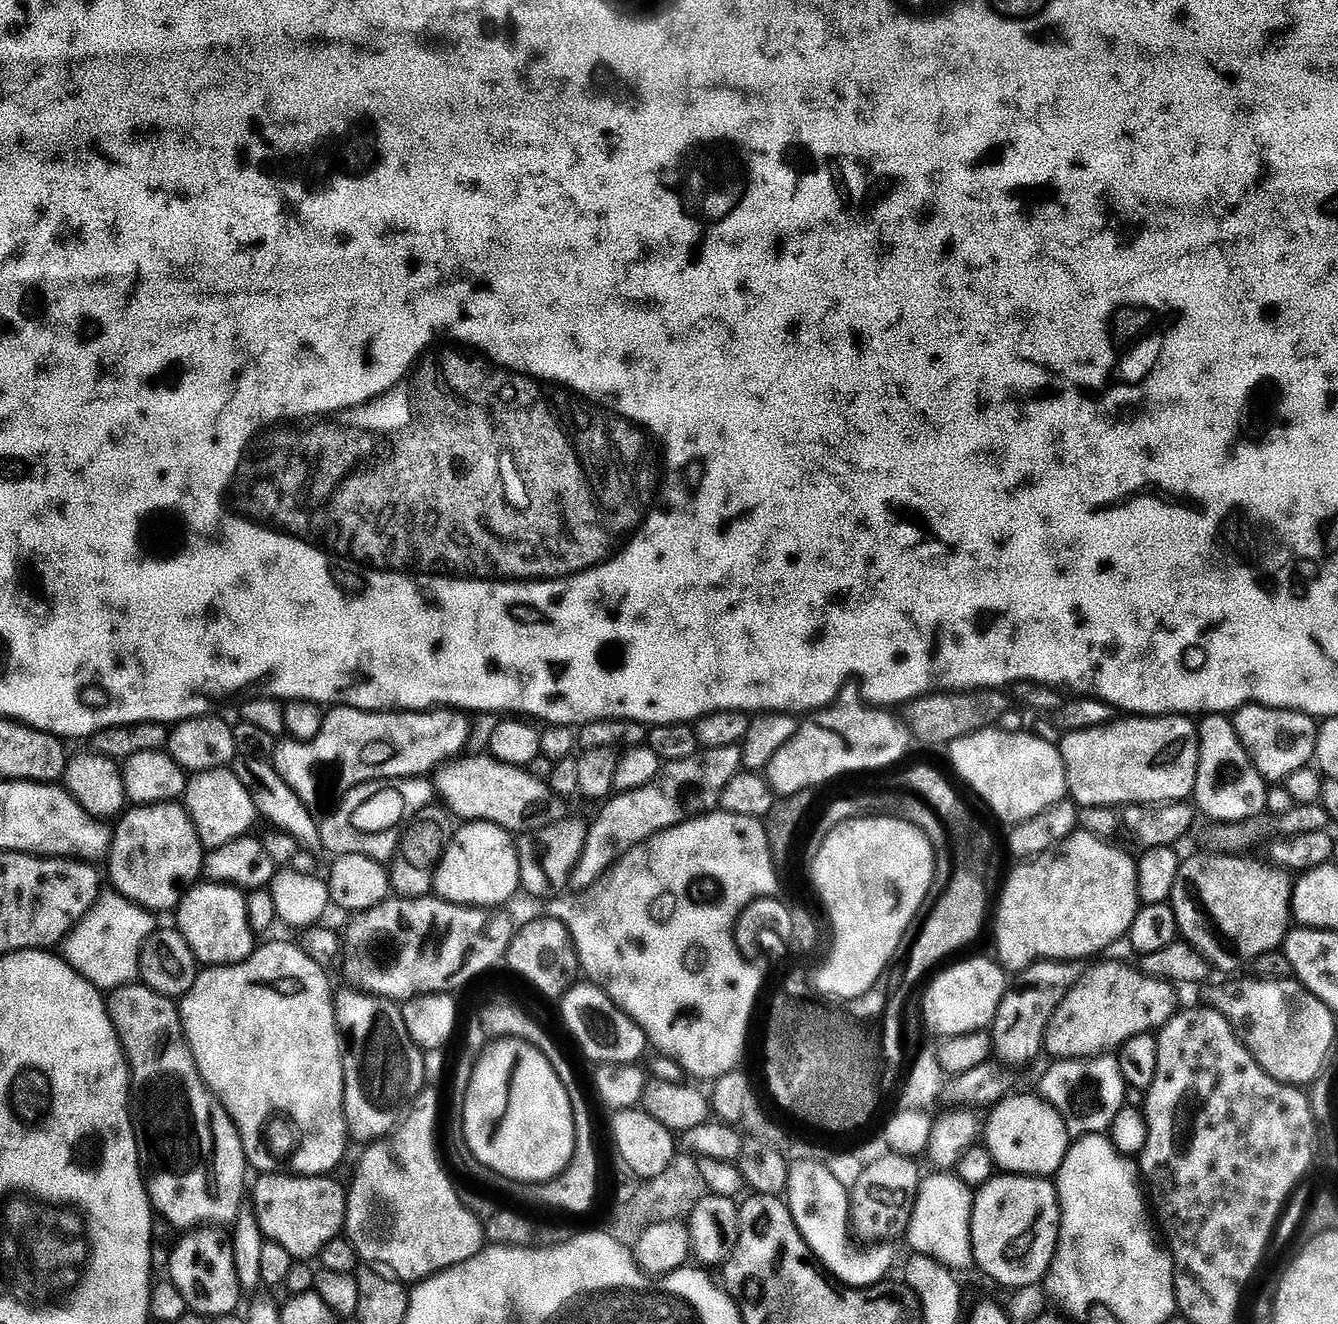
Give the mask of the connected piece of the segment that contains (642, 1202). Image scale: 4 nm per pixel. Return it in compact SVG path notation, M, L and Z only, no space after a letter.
M677 1154L670 1166L662 1170L662 1174L649 1180L640 1180L633 1192L627 1192L624 1188L617 1190L616 1201L612 1204L612 1228L610 1227L614 1239L625 1246L634 1246L638 1238L642 1238L642 1234L652 1226L675 1220L683 1221L692 1215L694 1206L698 1206L698 1202L702 1202L709 1191L700 1177L697 1161L691 1155L688 1156Z

